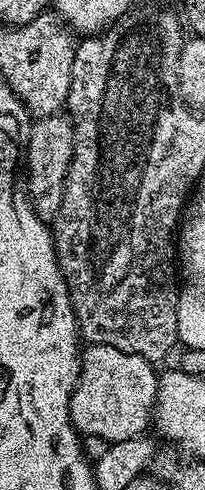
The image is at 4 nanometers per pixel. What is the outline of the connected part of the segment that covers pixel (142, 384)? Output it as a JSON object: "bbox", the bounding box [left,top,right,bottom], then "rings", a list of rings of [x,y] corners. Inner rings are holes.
{"bbox":[70,344,158,443],"rings":[[[89,344],[80,355],[80,377],[76,380],[76,390],[70,399],[72,424],[81,434],[101,437],[101,442],[111,443],[139,437],[149,428],[156,408],[156,382],[158,373],[153,362],[126,351],[118,351],[109,345]]]}

